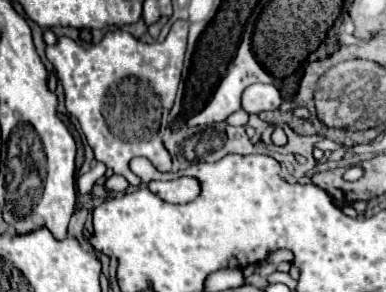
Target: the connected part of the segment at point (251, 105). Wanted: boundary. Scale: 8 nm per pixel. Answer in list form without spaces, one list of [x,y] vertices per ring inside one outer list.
[[[254,83],[244,89],[242,93],[242,109],[246,113],[262,113],[262,111],[274,111],[282,103],[280,91],[274,85]]]

